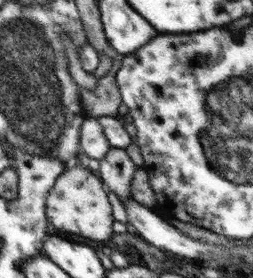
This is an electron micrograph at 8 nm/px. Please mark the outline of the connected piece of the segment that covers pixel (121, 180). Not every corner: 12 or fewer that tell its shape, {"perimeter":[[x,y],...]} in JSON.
{"perimeter":[[110,146],[98,175],[122,203],[132,199],[139,167],[128,149]]}

